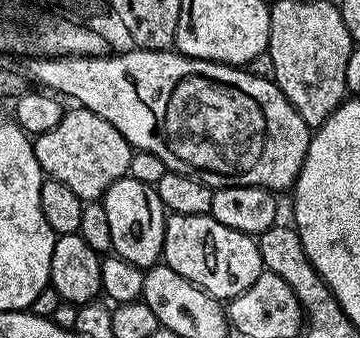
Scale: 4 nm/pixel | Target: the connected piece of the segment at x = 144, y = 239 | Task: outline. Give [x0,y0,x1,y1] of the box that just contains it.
[102,175,166,270]

